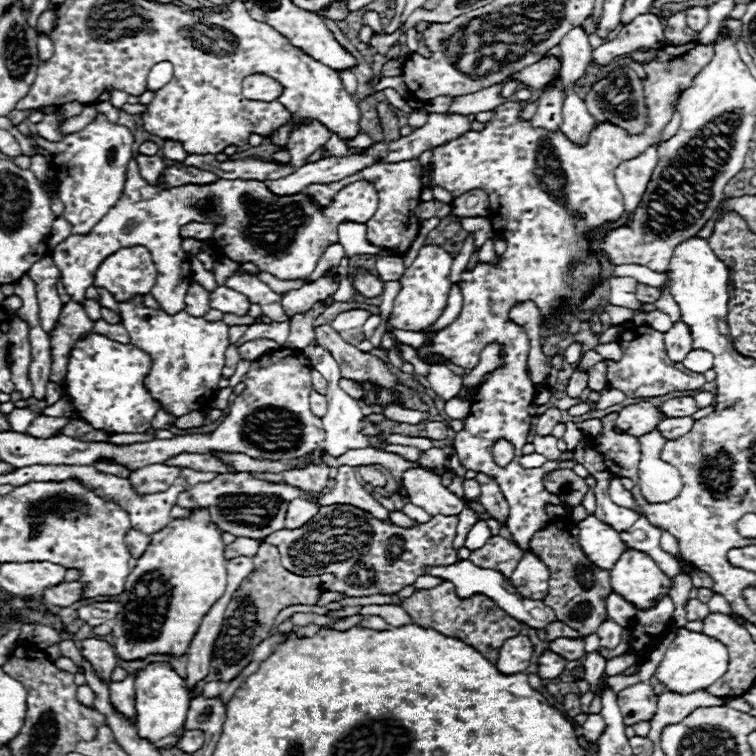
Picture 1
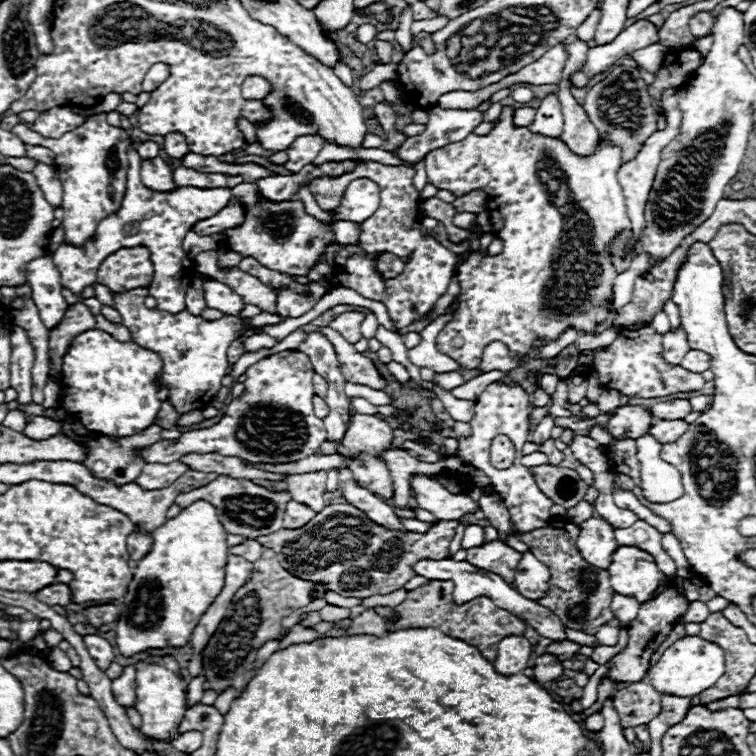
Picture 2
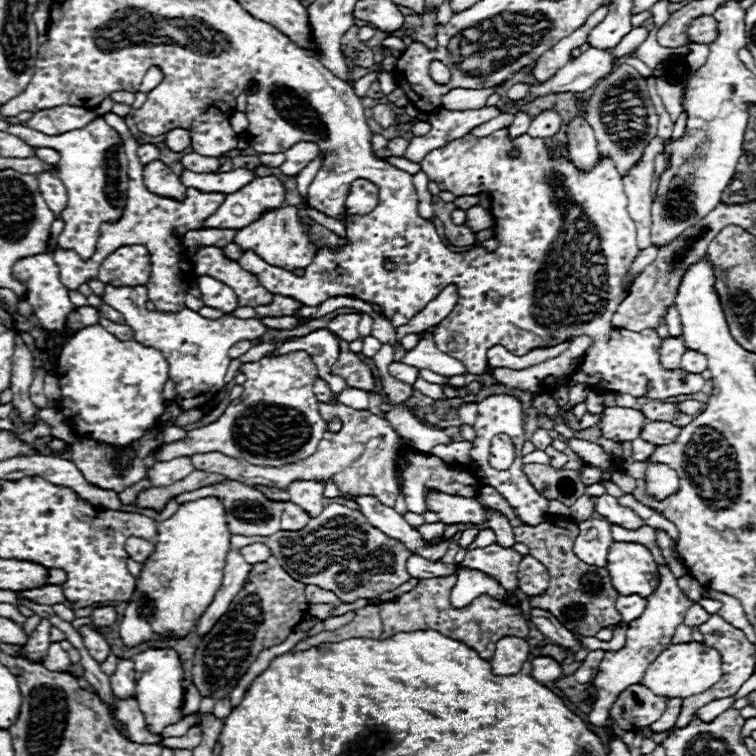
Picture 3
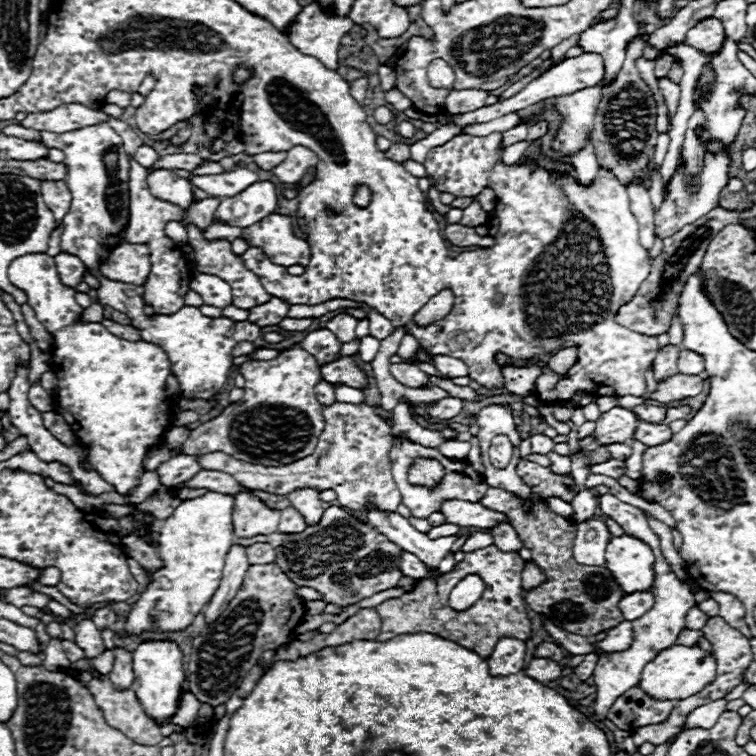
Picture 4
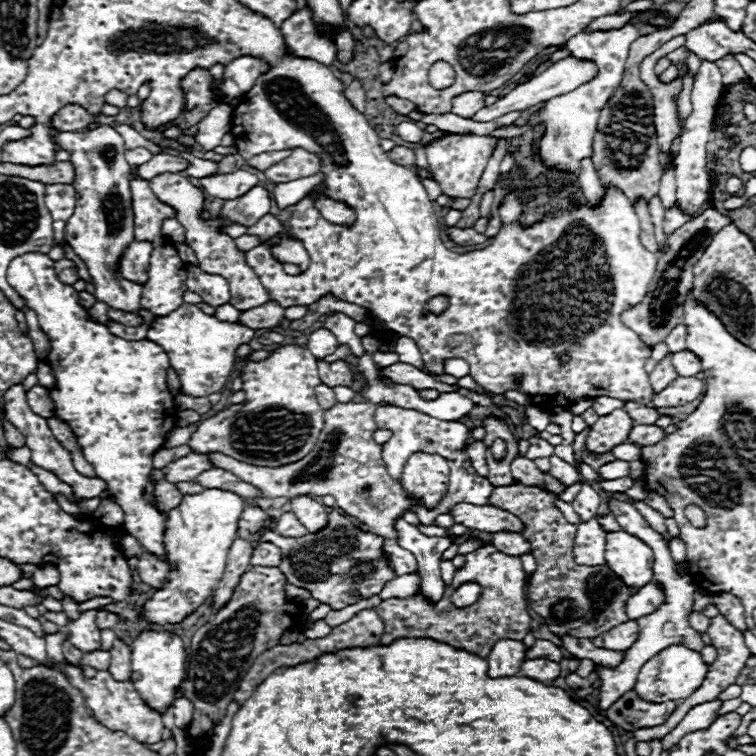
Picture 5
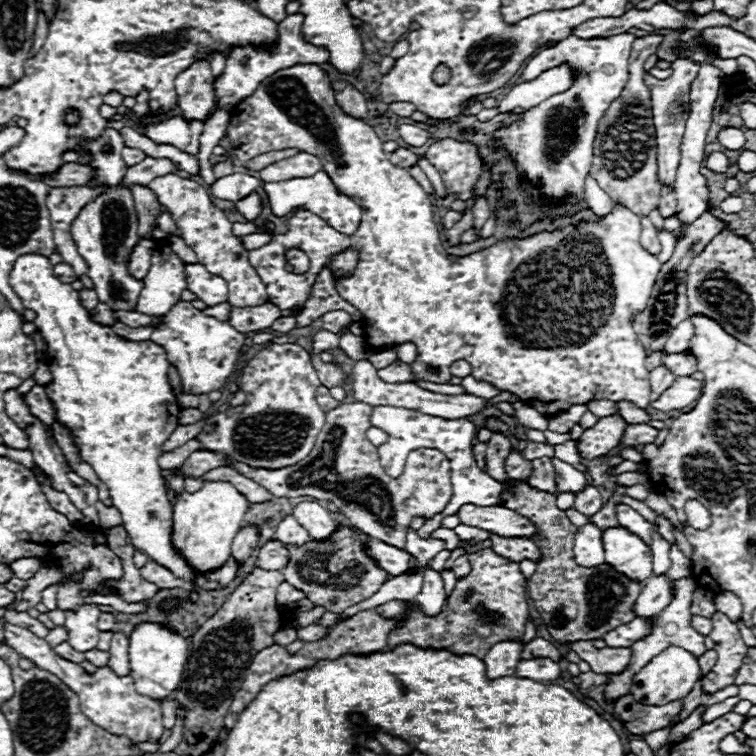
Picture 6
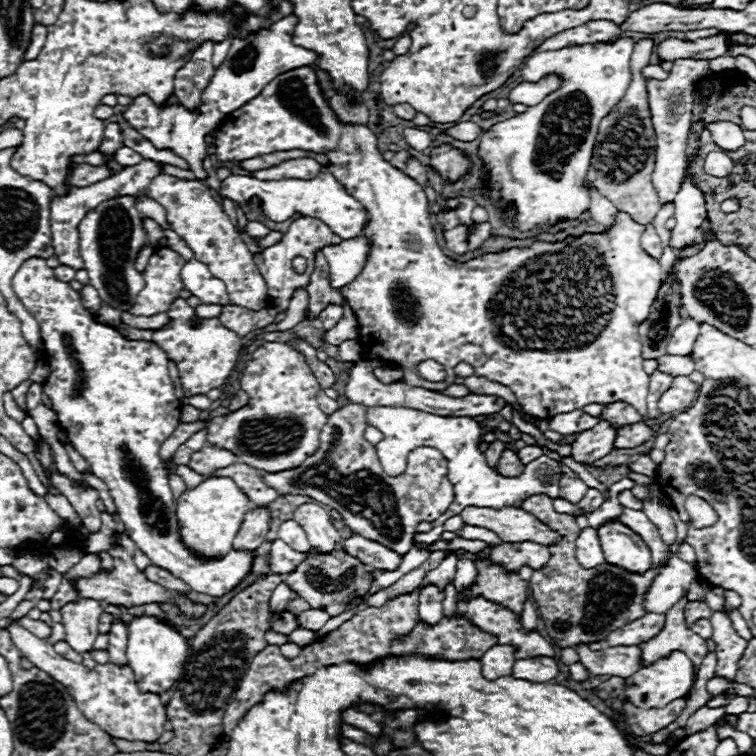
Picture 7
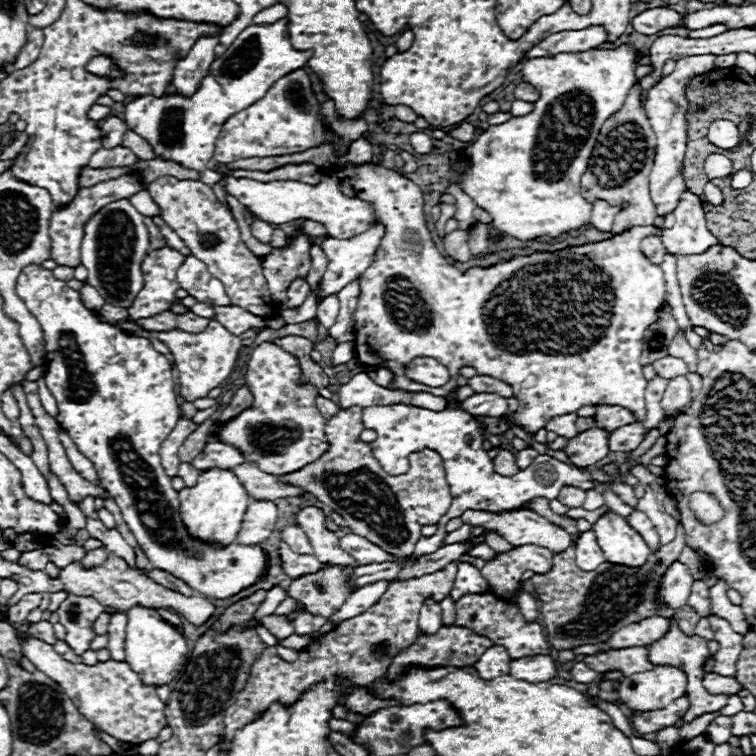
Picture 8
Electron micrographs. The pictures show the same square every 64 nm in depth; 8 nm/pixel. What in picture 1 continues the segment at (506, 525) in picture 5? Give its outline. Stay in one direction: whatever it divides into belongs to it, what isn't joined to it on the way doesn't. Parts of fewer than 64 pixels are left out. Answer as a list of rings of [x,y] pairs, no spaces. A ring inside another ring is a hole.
[[[414,468],[404,472],[404,488],[408,490],[408,500],[432,516],[458,516],[464,508],[464,500],[444,488],[440,476],[426,470]]]

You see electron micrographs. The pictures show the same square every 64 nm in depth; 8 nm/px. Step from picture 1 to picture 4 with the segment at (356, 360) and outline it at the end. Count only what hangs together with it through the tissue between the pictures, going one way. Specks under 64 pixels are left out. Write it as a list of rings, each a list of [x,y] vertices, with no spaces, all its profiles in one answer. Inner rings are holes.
[[[352,356],[338,358],[332,364],[326,364],[320,372],[322,372],[322,378],[328,380],[330,384],[346,384],[352,388],[366,386],[366,374],[358,368]]]

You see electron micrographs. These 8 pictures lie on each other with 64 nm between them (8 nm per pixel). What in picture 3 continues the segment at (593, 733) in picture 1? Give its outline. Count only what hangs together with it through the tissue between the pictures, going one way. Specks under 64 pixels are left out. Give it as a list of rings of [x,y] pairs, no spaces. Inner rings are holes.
[[[658,566],[658,572],[660,572],[660,586],[656,588],[656,592],[652,592],[652,596],[648,596],[648,606],[642,612],[642,616],[630,622],[630,626],[628,626],[628,644],[620,652],[604,654],[602,662],[598,664],[598,674],[594,678],[596,702],[594,702],[592,712],[588,714],[588,722],[594,724],[594,726],[602,726],[608,720],[608,712],[610,712],[614,700],[620,696],[620,692],[624,692],[632,684],[638,684],[642,680],[648,664],[652,664],[652,660],[656,660],[656,656],[664,648],[670,646],[676,628],[684,622],[686,610],[694,604],[678,588],[678,580],[672,576],[668,566]]]

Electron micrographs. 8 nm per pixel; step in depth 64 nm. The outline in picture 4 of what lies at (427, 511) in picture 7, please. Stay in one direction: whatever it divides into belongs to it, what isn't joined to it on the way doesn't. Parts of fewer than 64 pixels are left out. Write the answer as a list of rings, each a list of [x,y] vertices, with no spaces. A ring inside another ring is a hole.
[[[334,402],[332,406],[324,406],[324,432],[316,444],[316,452],[306,456],[304,460],[296,460],[296,464],[282,464],[282,466],[260,466],[260,464],[246,464],[236,460],[224,452],[210,452],[198,456],[198,462],[204,470],[220,470],[232,474],[240,484],[262,490],[270,494],[294,492],[296,488],[320,488],[334,490],[336,500],[342,508],[348,508],[354,514],[368,514],[368,504],[380,512],[396,512],[402,502],[402,496],[392,480],[388,450],[392,446],[390,426],[380,420],[374,412],[376,406],[370,404],[344,404]],[[417,458],[408,472],[408,482],[416,486],[434,488],[440,484],[440,476],[444,476],[444,466],[435,459]]]

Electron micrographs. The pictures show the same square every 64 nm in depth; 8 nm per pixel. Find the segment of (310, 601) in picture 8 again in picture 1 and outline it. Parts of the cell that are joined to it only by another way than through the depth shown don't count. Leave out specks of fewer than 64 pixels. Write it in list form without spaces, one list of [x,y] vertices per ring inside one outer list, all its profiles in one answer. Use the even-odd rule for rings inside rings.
[[[350,504],[322,506],[318,514],[296,530],[280,530],[262,542],[278,548],[282,566],[298,576],[334,574],[334,592],[344,596],[394,594],[422,576],[422,566],[458,562],[452,540],[458,516],[434,516],[418,528],[400,528],[372,518]]]

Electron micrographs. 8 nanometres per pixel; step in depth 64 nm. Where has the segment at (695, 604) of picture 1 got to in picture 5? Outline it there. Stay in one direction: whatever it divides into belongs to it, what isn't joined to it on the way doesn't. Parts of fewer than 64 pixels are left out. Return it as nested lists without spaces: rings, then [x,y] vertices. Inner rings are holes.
[[[692,612],[690,616],[688,616],[688,622],[690,622],[690,626],[696,630],[696,632],[706,632],[708,630],[708,624],[710,624],[710,618],[706,618],[704,614],[698,614],[698,612]]]

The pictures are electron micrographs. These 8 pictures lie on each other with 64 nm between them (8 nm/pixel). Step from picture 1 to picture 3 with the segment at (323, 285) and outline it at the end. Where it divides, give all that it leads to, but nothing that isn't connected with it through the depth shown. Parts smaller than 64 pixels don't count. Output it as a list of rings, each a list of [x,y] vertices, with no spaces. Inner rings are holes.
[[[274,296],[272,304],[266,304],[266,306],[256,306],[256,320],[262,320],[266,316],[274,316],[274,318],[280,318],[280,316],[294,316],[294,312],[300,308],[302,304],[288,298],[288,296]]]

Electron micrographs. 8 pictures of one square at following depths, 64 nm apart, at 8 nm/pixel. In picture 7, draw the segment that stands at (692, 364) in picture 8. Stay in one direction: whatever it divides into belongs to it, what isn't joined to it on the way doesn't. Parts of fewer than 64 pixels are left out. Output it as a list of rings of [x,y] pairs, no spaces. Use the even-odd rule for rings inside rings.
[[[688,318],[672,334],[672,340],[668,344],[668,354],[692,356],[692,346],[694,346],[694,340],[698,334],[700,334],[700,326],[692,318]]]

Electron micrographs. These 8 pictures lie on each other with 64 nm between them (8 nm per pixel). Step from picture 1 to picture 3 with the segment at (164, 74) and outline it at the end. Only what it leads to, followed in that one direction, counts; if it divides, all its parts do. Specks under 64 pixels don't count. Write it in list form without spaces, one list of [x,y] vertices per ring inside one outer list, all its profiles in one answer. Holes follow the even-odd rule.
[[[152,66],[152,68],[146,72],[146,76],[144,76],[142,84],[140,84],[140,92],[150,92],[150,90],[154,90],[154,86],[160,84],[160,80],[162,80],[162,72],[160,72],[160,68]]]

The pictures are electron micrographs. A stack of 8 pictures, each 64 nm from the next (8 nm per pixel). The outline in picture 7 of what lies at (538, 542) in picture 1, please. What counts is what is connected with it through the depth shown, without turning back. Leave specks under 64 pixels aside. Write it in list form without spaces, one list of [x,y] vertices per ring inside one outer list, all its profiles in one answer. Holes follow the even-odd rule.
[[[530,496],[520,506],[522,510],[534,514],[538,520],[548,524],[552,530],[564,534],[564,542],[560,546],[548,546],[550,560],[544,568],[534,570],[530,578],[532,596],[538,604],[538,612],[546,624],[548,636],[554,640],[558,648],[568,648],[576,644],[600,642],[608,632],[630,624],[644,616],[644,596],[652,584],[652,580],[660,574],[660,570],[650,568],[644,574],[634,574],[614,564],[602,564],[590,570],[578,566],[574,556],[574,542],[580,534],[574,516],[558,514],[552,506],[552,498],[548,496]]]

